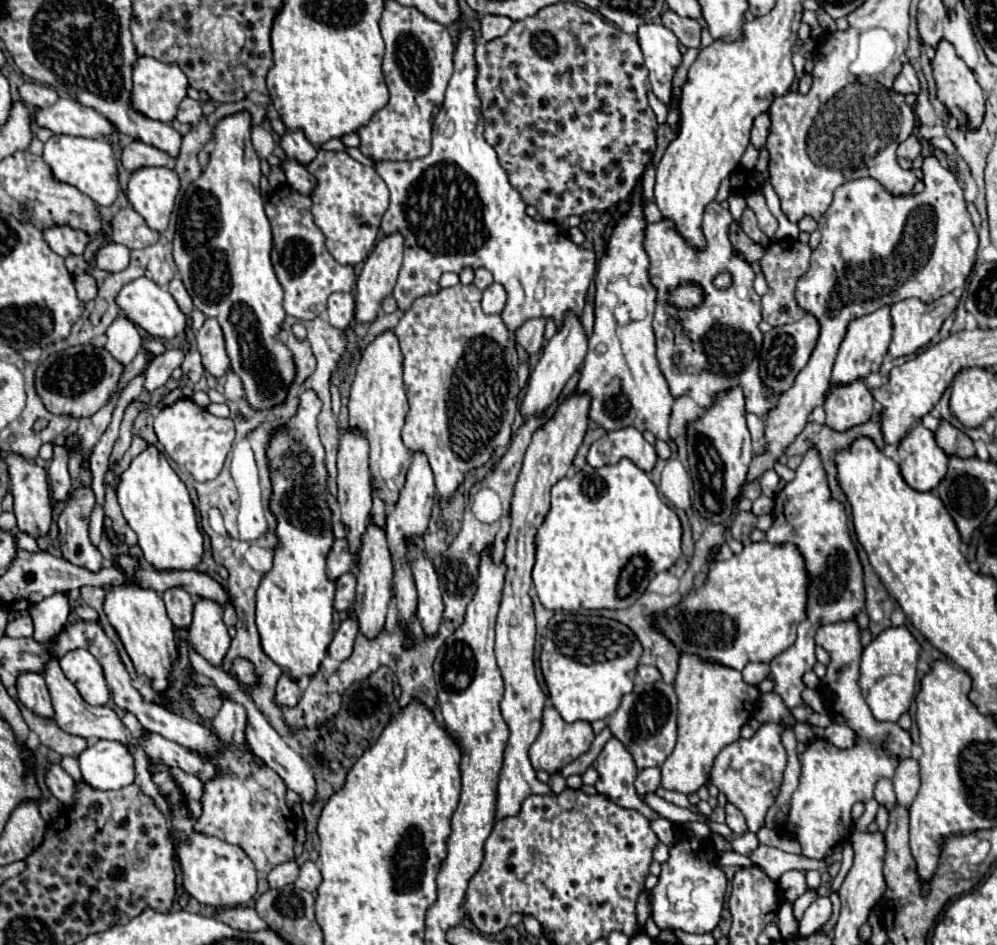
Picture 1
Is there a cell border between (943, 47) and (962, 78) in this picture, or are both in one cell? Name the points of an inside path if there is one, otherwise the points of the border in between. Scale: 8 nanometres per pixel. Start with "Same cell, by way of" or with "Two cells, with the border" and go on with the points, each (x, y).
Same cell, by way of (953, 64)

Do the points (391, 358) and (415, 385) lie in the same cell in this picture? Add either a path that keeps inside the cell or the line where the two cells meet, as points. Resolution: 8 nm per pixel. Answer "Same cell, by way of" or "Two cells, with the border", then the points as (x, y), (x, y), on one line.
Two cells, with the border (391, 330), (398, 339), (400, 352), (403, 356), (403, 381), (409, 404), (409, 412), (406, 416), (404, 428), (402, 428), (402, 438)

